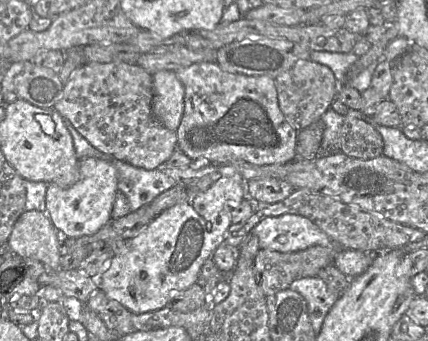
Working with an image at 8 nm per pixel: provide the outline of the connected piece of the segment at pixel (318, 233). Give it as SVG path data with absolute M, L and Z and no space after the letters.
M295 214L262 217L250 233L258 237L259 249L281 253L298 252L315 245L333 248L336 254L347 250L337 245L311 220Z

